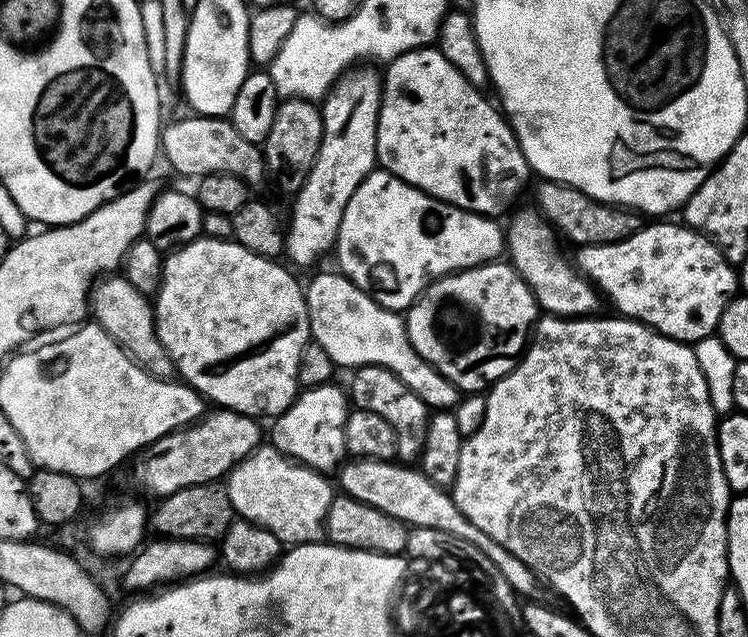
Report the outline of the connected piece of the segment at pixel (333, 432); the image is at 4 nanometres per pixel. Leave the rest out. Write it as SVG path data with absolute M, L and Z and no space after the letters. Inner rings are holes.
M334 383L305 387L293 403L271 421L271 447L277 448L288 459L306 468L315 468L321 474L331 473L331 468L339 469L346 456L344 427L350 411L350 396Z

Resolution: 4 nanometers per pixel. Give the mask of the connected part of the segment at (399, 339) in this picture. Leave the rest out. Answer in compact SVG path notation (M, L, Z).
M336 270L320 272L309 284L307 282L306 295L311 339L329 356L333 365L340 367L341 364L347 370L355 370L366 364L378 364L388 368L409 390L418 394L429 409L452 410L460 404L462 393L456 389L459 387L447 380L435 363L432 365L426 357L420 356L412 345L409 325L401 313L383 308L374 297Z

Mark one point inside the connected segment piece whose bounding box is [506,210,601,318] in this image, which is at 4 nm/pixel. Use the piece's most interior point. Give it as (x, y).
(531, 247)

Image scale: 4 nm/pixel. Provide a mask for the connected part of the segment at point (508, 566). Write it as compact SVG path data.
M368 457L351 459L338 472L342 486L341 491L345 495L350 495L356 500L396 518L401 523L422 530L432 528L434 532L446 532L470 541L494 562L515 595L519 597L521 595L524 597L522 599L532 602L540 602L545 599L544 592L546 593L546 590L543 581L538 576L534 575L517 556L510 554L500 543L494 542L484 531L478 530L476 526L465 519L457 510L451 495L425 478L423 471L410 468L412 467L393 461L370 460Z

